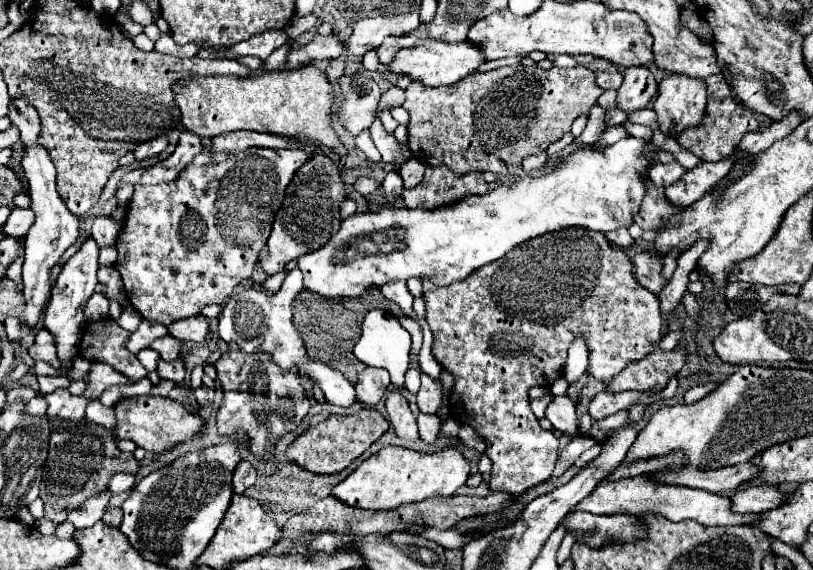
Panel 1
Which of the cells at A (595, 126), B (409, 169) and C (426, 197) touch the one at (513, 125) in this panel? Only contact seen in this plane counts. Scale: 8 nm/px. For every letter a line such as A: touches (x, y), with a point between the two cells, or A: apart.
A: touches (591, 107)
B: touches (419, 160)
C: touches (452, 170)

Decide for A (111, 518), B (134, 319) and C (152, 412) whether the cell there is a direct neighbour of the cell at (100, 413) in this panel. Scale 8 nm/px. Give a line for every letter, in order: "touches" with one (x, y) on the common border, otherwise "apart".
A: apart
B: apart
C: touches (116, 418)

